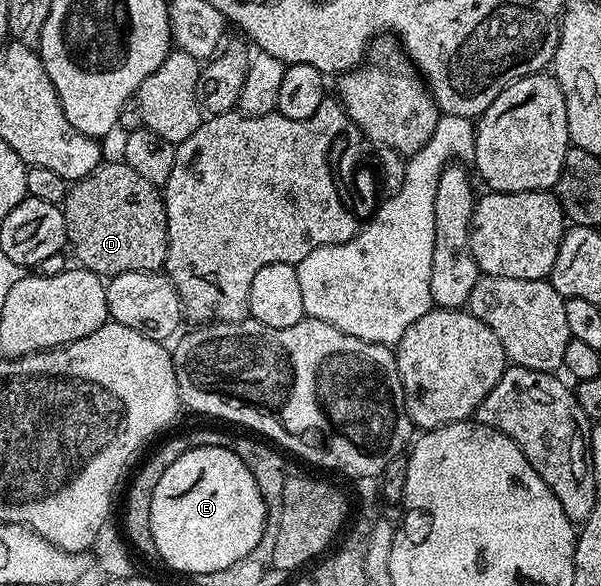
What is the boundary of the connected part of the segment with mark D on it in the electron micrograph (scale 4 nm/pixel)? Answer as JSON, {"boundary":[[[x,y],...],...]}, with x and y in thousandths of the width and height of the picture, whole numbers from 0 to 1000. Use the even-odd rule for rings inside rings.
{"boundary":[[[206,273],[180,276],[113,319],[105,343],[113,418],[118,427],[121,420],[121,433],[140,459],[153,468],[166,468],[175,478],[205,464],[266,462],[275,452],[281,401],[270,326],[255,317],[251,307],[238,307],[238,300],[231,300],[231,294],[225,294],[225,287],[218,287]]]}

